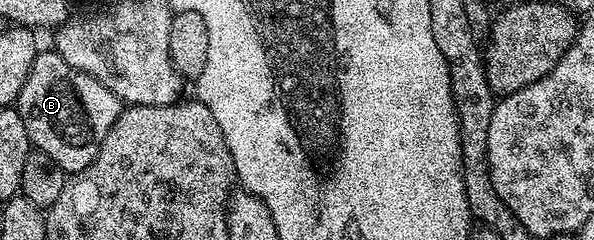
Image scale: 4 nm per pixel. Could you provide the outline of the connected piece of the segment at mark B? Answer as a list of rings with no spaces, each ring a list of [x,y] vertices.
[[[39,51],[33,59],[33,67],[29,67],[25,87],[21,87],[19,92],[17,110],[24,120],[30,144],[38,152],[49,155],[49,159],[56,161],[63,172],[70,175],[81,172],[85,167],[89,167],[89,163],[93,163],[105,135],[109,135],[113,123],[119,118],[121,102],[117,95],[113,95],[113,91],[109,91],[109,87],[101,84],[96,77],[82,73],[77,67],[65,63],[59,53]]]

